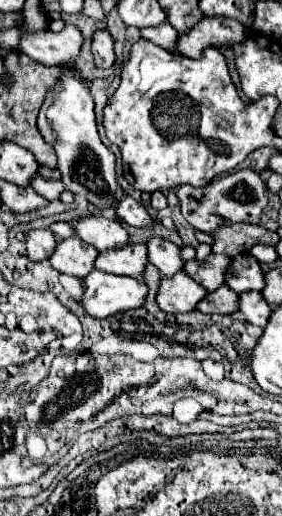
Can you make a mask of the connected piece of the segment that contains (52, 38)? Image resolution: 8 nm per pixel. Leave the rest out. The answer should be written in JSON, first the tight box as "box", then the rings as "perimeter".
{"box":[20,24,82,66],"perimeter":[[[68,24],[60,32],[52,30],[26,30],[20,34],[20,52],[44,66],[70,64],[78,56],[82,46],[82,34],[76,26]]]}

